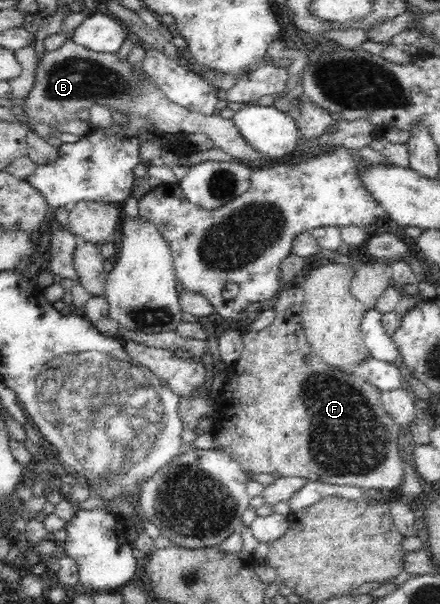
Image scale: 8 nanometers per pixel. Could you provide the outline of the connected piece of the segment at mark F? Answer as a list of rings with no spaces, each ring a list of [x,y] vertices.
[[[297,283],[290,287],[285,287],[278,290],[277,302],[274,306],[269,308],[275,309],[277,316],[274,316],[273,323],[264,327],[261,331],[255,333],[243,333],[244,349],[241,357],[229,367],[231,371],[243,371],[241,375],[231,373],[228,375],[225,383],[225,393],[217,397],[221,411],[216,417],[221,417],[223,421],[215,420],[215,427],[212,433],[215,437],[215,447],[225,452],[233,461],[237,462],[243,473],[247,475],[248,480],[252,480],[253,475],[257,473],[273,473],[278,471],[281,477],[301,477],[310,481],[320,481],[321,483],[329,483],[331,485],[349,485],[353,487],[362,487],[365,490],[382,490],[389,494],[394,494],[398,491],[399,487],[405,481],[405,470],[403,460],[399,456],[399,449],[397,448],[397,435],[399,435],[399,424],[391,418],[391,414],[382,406],[380,395],[381,391],[377,387],[367,383],[363,375],[353,374],[345,371],[335,370],[333,366],[328,366],[311,348],[307,337],[304,335],[302,326],[302,319],[300,310],[304,302],[304,294],[302,293],[301,286]]]

